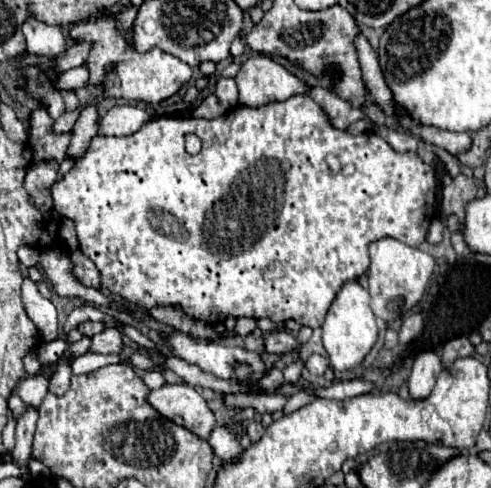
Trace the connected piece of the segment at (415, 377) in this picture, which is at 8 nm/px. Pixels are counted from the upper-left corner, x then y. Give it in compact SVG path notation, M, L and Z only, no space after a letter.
M424 351L416 357L410 379L408 379L408 391L410 399L426 399L432 393L432 387L438 379L438 373L442 371L442 361L436 353Z

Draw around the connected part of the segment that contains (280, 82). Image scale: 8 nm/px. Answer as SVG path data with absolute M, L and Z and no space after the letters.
M266 55L246 59L234 79L240 91L240 103L246 107L286 101L296 93L308 91L308 87L296 75Z

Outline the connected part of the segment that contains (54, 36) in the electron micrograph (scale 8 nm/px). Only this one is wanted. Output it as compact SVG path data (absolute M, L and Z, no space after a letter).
M28 17L24 23L24 37L28 45L28 53L44 55L50 59L58 59L66 53L66 35L60 27L46 25L36 21L34 17Z

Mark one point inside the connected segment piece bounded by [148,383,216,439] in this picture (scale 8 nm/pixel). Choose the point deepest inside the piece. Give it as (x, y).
(182, 404)

